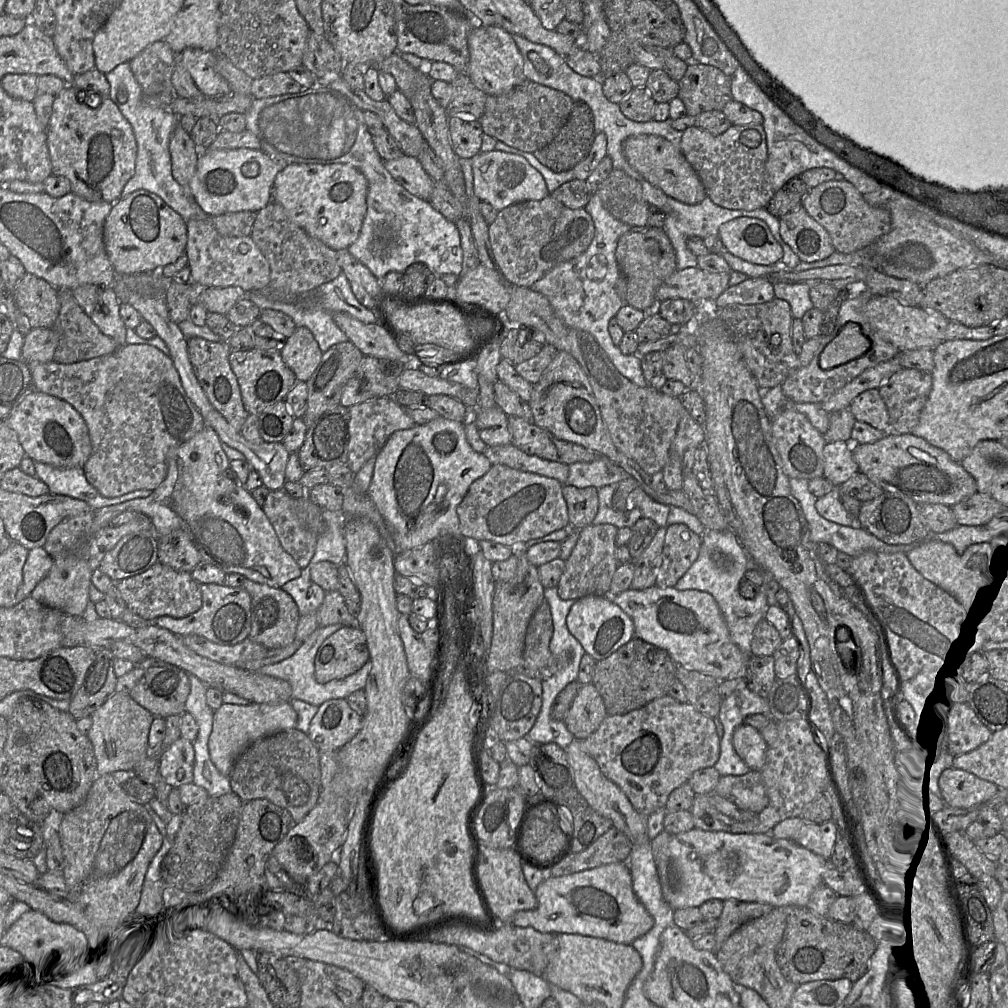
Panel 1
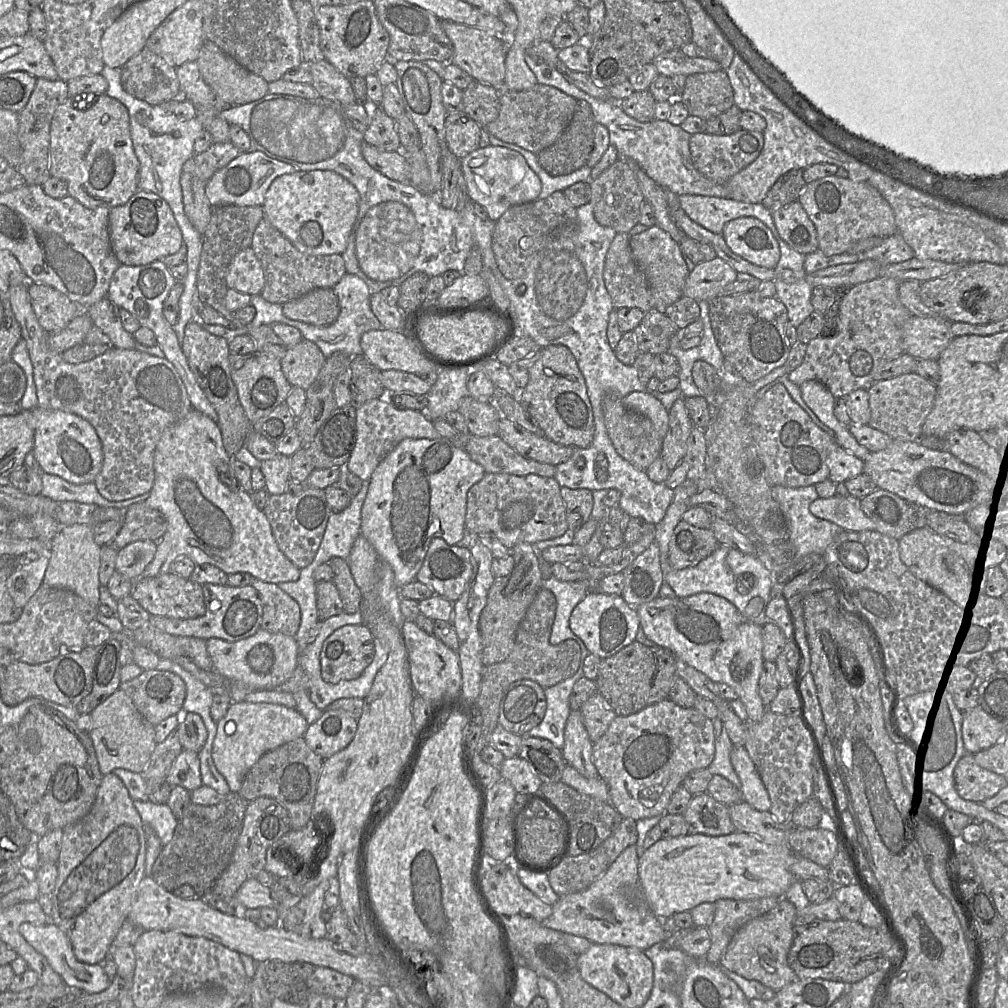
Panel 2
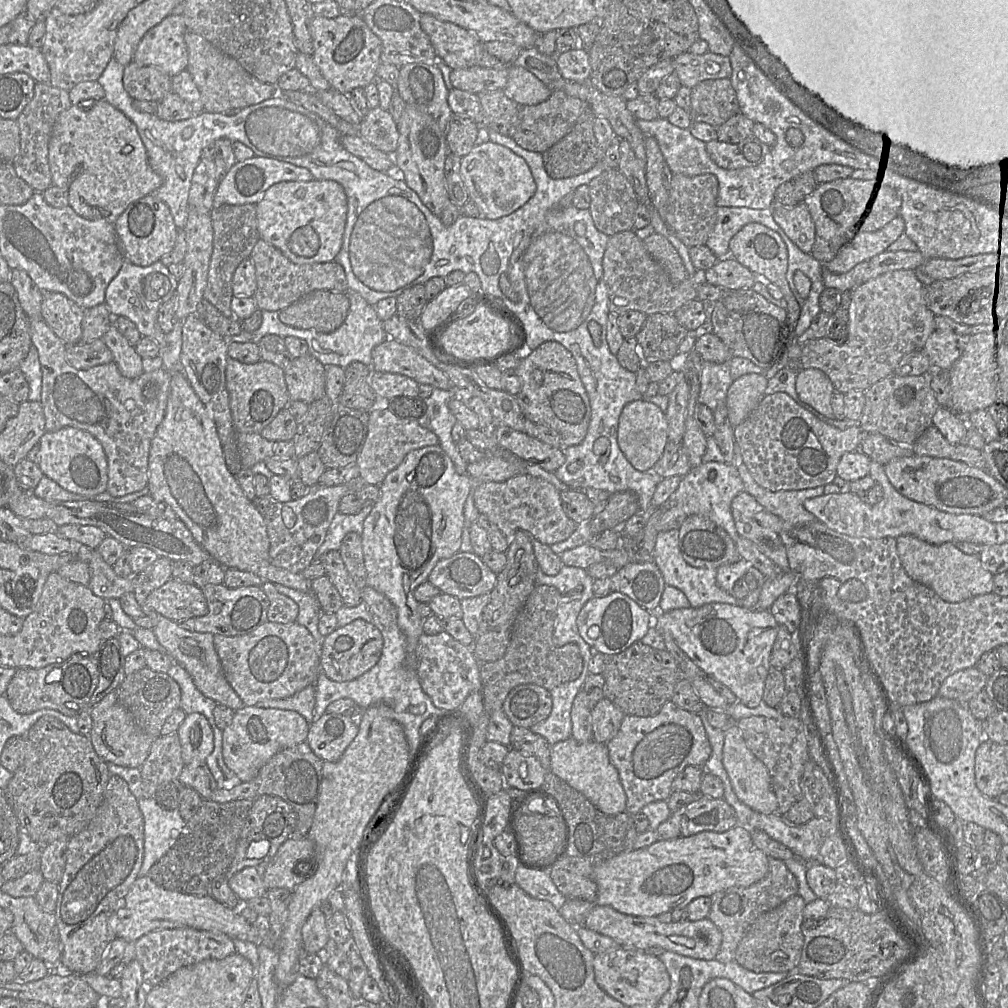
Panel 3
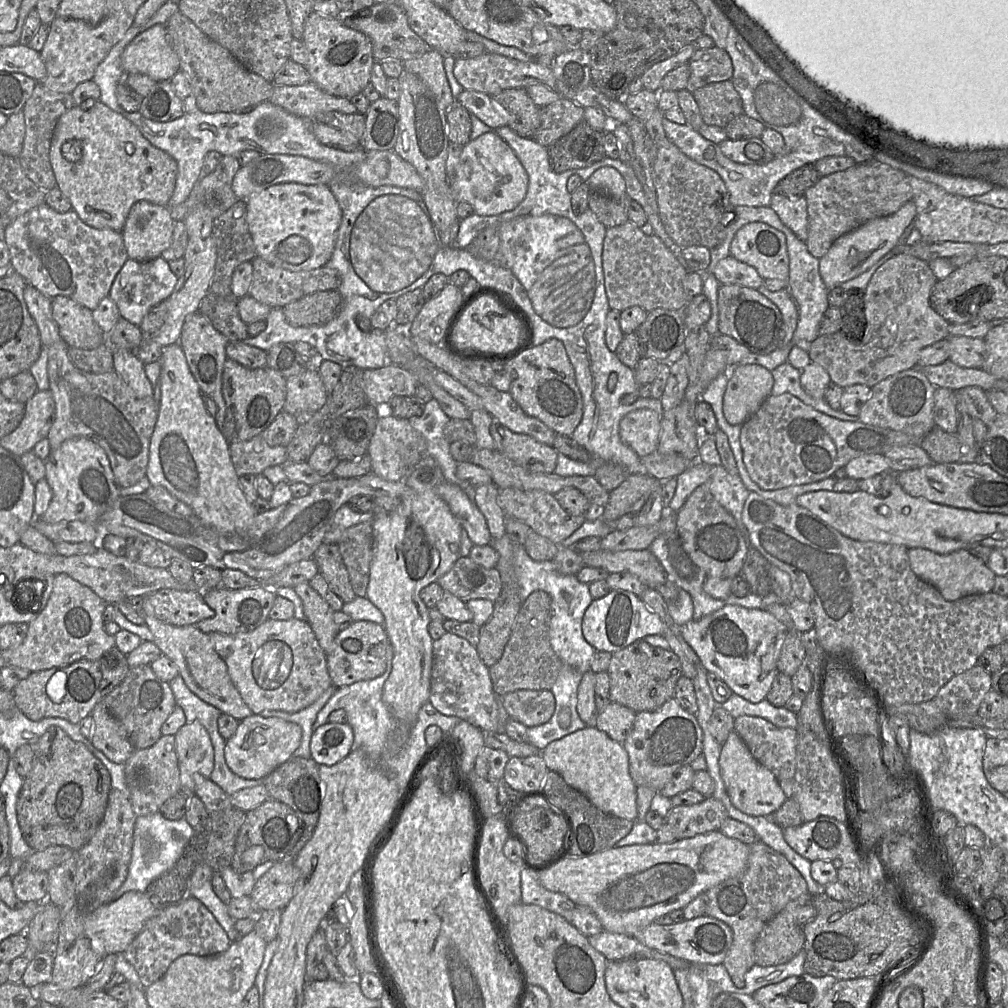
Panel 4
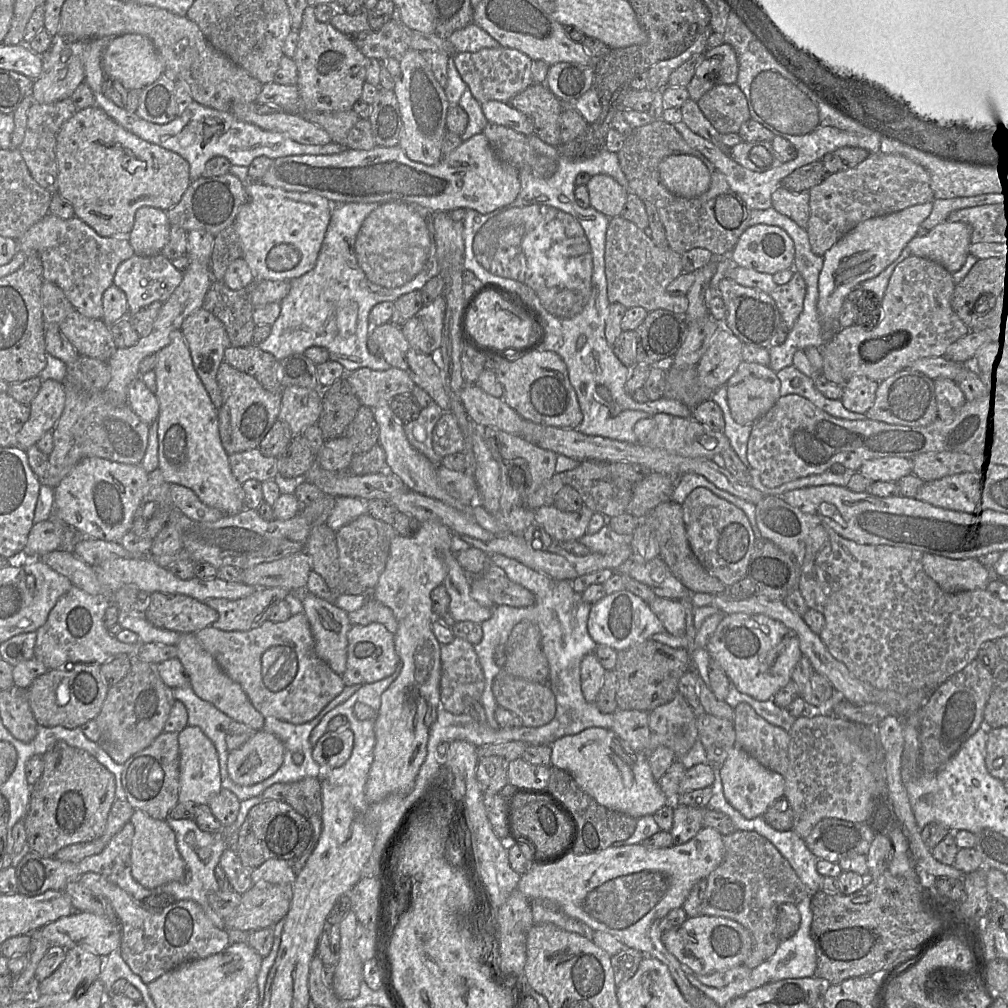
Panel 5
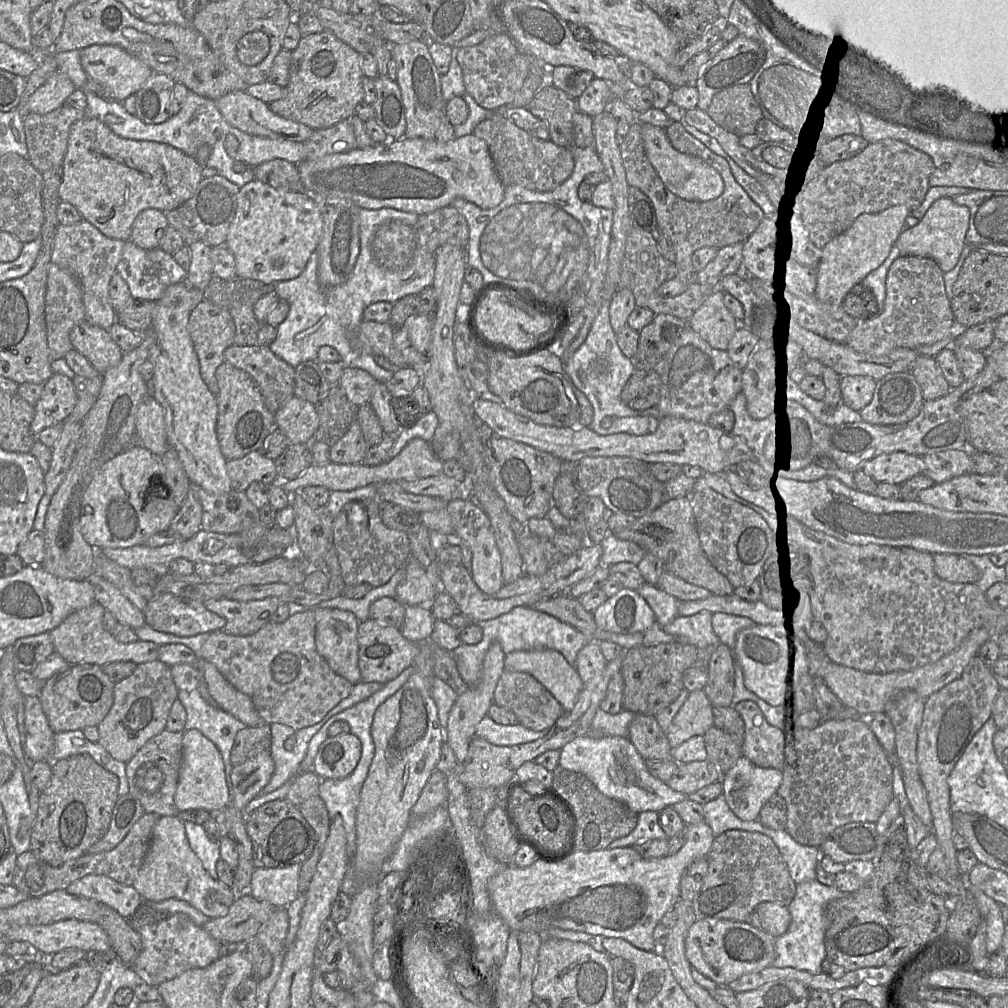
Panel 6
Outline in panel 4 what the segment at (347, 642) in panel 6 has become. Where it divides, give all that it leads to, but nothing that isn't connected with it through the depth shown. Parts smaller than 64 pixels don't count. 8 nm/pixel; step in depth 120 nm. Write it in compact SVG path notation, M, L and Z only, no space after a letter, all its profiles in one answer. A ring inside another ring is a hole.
M301 583L293 589L302 601L306 621L320 647L325 654L331 653L335 637L340 631L333 620L334 611L308 583Z

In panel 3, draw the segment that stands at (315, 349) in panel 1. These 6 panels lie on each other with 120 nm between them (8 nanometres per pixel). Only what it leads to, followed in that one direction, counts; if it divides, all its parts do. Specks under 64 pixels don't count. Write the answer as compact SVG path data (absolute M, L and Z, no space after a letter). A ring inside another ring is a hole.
M310 353L294 358L284 368L290 401L308 404L325 394L325 366Z

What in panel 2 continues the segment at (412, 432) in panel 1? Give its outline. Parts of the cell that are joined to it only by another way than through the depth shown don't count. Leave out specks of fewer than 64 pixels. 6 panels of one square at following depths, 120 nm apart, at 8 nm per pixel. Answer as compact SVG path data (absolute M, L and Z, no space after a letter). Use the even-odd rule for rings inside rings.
M444 437L436 439L405 438L378 464L369 479L368 492L362 506L361 535L373 546L380 559L392 568L395 583L398 588L415 580L415 577L423 564L429 545L434 538L441 538L449 545L456 545L463 538L468 490L475 483L479 482L485 474L484 468L470 458L464 447L456 446L452 441Z

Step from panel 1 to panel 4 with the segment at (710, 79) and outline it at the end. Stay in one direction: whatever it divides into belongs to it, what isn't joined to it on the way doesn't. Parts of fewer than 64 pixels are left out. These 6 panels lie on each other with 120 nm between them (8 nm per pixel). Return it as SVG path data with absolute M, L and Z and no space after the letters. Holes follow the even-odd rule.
M732 81L706 85L693 93L705 125L725 128L743 113L742 100Z

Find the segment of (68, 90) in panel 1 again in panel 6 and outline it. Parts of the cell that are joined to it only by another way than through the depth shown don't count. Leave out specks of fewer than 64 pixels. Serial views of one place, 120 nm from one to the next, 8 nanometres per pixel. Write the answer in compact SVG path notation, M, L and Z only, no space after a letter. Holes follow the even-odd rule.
M86 115L70 128L61 166L59 197L61 201L72 204L82 219L88 221L105 236L128 241L133 222L141 211L154 208L167 213L181 206L192 197L204 178L202 170L203 166L194 157L168 144L122 138L100 120Z

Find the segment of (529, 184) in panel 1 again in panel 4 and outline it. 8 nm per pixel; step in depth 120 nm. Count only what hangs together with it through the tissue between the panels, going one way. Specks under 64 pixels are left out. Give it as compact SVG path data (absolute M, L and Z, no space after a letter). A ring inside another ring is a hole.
M496 132L485 133L462 147L450 190L455 201L469 203L475 214L498 215L516 208L528 190L528 174L512 148Z

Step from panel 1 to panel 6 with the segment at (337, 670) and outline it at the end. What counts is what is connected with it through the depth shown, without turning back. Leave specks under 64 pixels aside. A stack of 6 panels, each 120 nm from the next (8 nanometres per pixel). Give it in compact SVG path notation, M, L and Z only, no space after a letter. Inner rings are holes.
M372 619L360 622L358 626L358 666L362 682L386 684L398 677L414 663L419 653L419 643L404 638L400 630Z

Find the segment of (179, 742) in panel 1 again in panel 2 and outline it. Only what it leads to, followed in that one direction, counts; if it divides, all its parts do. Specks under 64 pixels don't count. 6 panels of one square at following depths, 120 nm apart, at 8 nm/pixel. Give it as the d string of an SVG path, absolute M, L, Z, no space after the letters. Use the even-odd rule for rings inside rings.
M182 750L173 762L165 780L172 786L193 791L202 785L198 753Z

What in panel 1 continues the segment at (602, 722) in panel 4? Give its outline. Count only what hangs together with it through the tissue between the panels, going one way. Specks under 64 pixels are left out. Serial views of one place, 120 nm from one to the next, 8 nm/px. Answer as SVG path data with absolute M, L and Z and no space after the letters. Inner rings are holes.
M590 683L581 686L563 721L575 739L584 740L599 728L607 716L601 695Z

